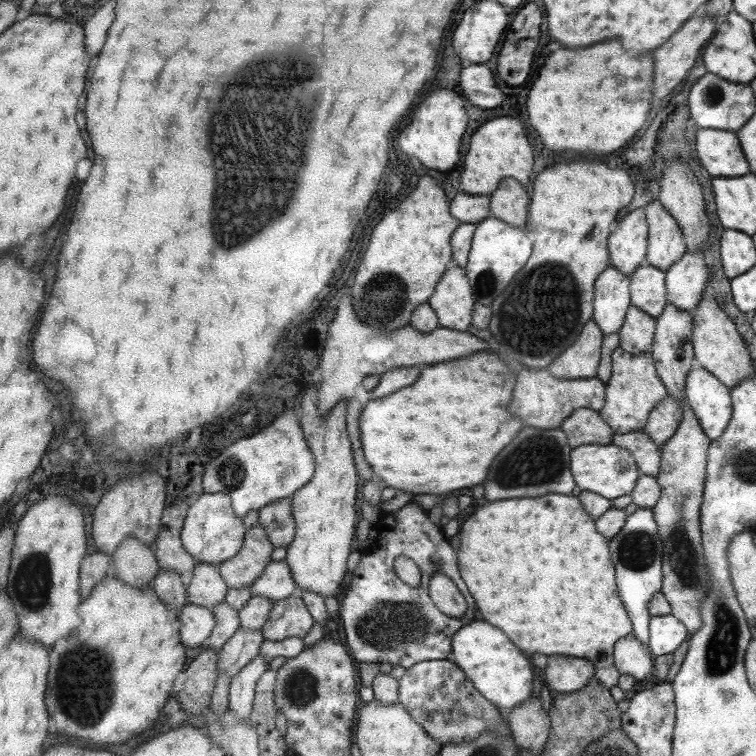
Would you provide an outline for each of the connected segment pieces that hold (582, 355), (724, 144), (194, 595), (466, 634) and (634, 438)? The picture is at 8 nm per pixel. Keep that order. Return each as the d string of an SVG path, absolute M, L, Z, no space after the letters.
M594 320L588 321L581 330L581 335L546 368L559 379L585 379L597 376L601 362L604 335L601 327Z
M699 128L696 150L701 165L712 177L734 178L752 172L737 133Z
M198 563L187 579L187 598L192 605L213 610L229 594L229 583L214 563Z
M480 620L461 626L453 636L453 653L454 662L472 679L477 690L499 708L514 708L532 695L530 662L500 628Z
M633 430L628 434L618 434L616 446L624 447L637 461L640 473L658 478L661 467L661 447L643 430Z

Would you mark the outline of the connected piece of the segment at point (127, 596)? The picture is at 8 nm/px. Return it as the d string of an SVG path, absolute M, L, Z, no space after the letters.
M116 576L99 580L92 594L78 608L82 624L76 626L68 638L54 644L58 666L50 672L52 692L46 696L46 702L50 702L50 716L58 732L90 740L92 744L116 744L150 728L170 698L178 672L186 664L179 615L179 609L159 597L152 582L145 587L134 587Z

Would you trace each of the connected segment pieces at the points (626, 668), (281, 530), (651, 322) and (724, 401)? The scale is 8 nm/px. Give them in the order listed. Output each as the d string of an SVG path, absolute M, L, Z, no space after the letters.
M634 634L621 638L618 650L614 650L613 657L619 674L630 674L636 681L644 680L652 672L652 656L641 639Z
M286 497L263 506L259 511L260 524L267 530L274 548L288 546L296 536L293 498Z
M630 306L625 322L617 333L619 347L631 355L644 353L652 349L657 330L657 319L644 311Z
M694 368L685 382L685 396L709 438L717 440L722 437L733 418L732 391L729 387L709 370Z

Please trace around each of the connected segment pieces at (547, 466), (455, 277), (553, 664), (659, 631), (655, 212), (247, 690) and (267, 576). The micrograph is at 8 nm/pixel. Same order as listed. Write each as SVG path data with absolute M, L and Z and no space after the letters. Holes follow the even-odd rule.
M526 425L522 434L518 434L518 442L514 442L510 450L502 450L502 458L494 462L494 470L490 470L490 478L484 482L486 498L494 502L504 498L534 498L548 492L570 494L577 485L571 473L572 451L566 433L561 428L542 430ZM528 486L540 486L546 492L528 492Z
M455 266L445 273L428 302L437 313L442 327L468 331L476 309L472 292L465 268Z
M554 654L548 658L548 664L545 666L546 685L552 690L550 694L580 690L593 674L593 663L584 658L568 658Z
M672 613L651 616L649 622L649 645L654 656L673 653L686 640L686 626Z
M657 199L643 208L649 223L647 263L668 271L687 251L685 234L677 219Z
M258 655L248 662L240 673L231 678L229 686L229 709L237 714L238 718L249 722L253 712L254 697L256 696L257 682L267 670L267 660Z
M271 561L261 576L251 584L251 589L253 596L263 596L275 602L301 594L301 588L297 585L291 566L286 561Z

